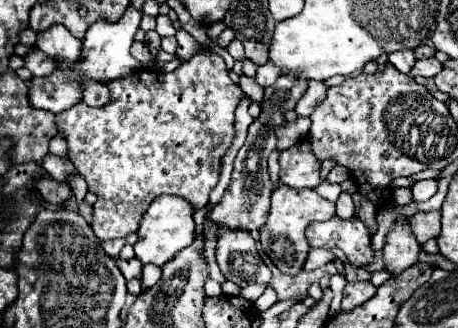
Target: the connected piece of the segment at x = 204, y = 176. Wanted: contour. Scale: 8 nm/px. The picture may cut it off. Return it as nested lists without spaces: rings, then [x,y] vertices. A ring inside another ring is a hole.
[[[212,50],[210,52],[202,52],[202,54],[194,54],[188,62],[180,64],[174,72],[168,72],[166,74],[166,72],[156,72],[156,70],[138,70],[132,76],[126,76],[126,78],[120,78],[120,80],[110,82],[108,88],[110,88],[112,100],[104,108],[88,108],[84,102],[78,102],[74,108],[70,108],[66,112],[60,112],[56,116],[56,126],[66,136],[68,154],[70,154],[76,170],[84,176],[84,180],[88,184],[88,190],[98,196],[98,200],[94,204],[94,222],[92,222],[94,234],[100,240],[112,240],[112,238],[124,238],[124,236],[136,232],[140,228],[140,218],[144,216],[144,212],[148,210],[148,206],[152,204],[152,200],[156,196],[160,196],[160,194],[176,194],[176,196],[186,198],[196,210],[204,208],[208,204],[208,194],[218,184],[220,168],[222,168],[222,158],[224,158],[226,150],[230,148],[230,144],[234,140],[234,110],[236,110],[236,106],[240,102],[240,96],[242,96],[240,86],[236,86],[230,80],[222,56],[216,54],[216,52],[212,52]]]

